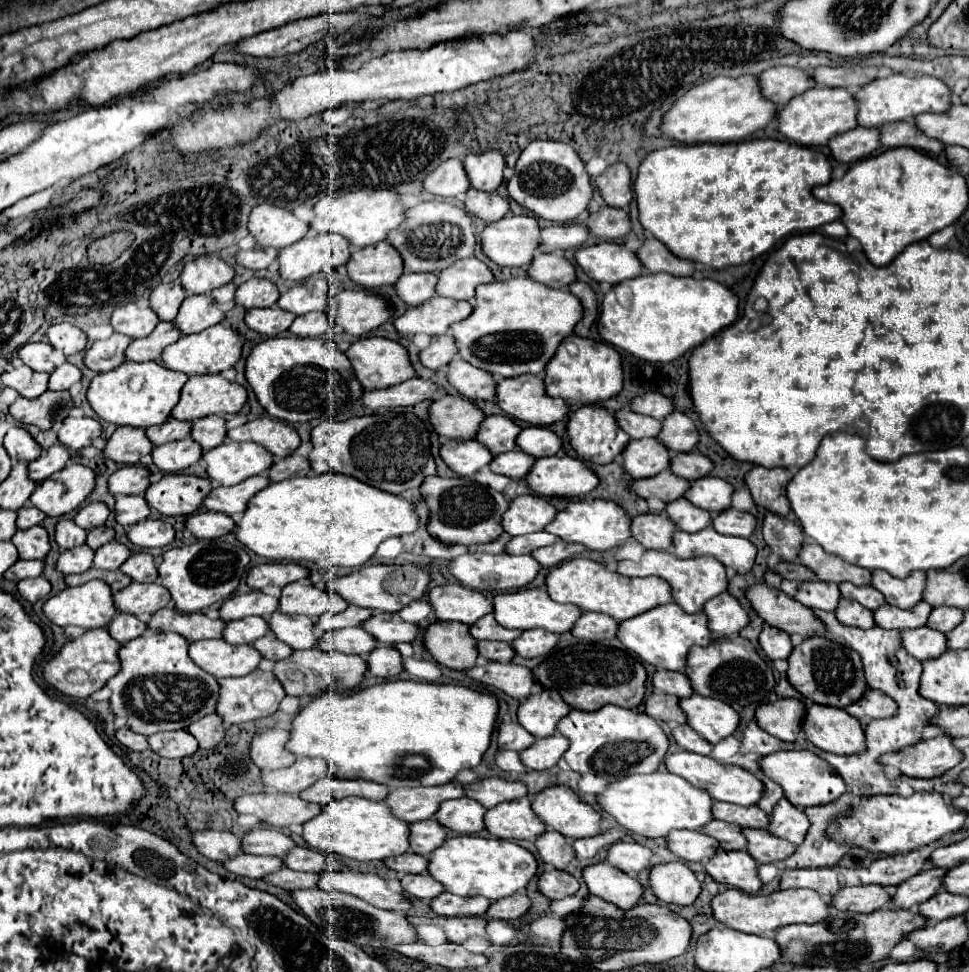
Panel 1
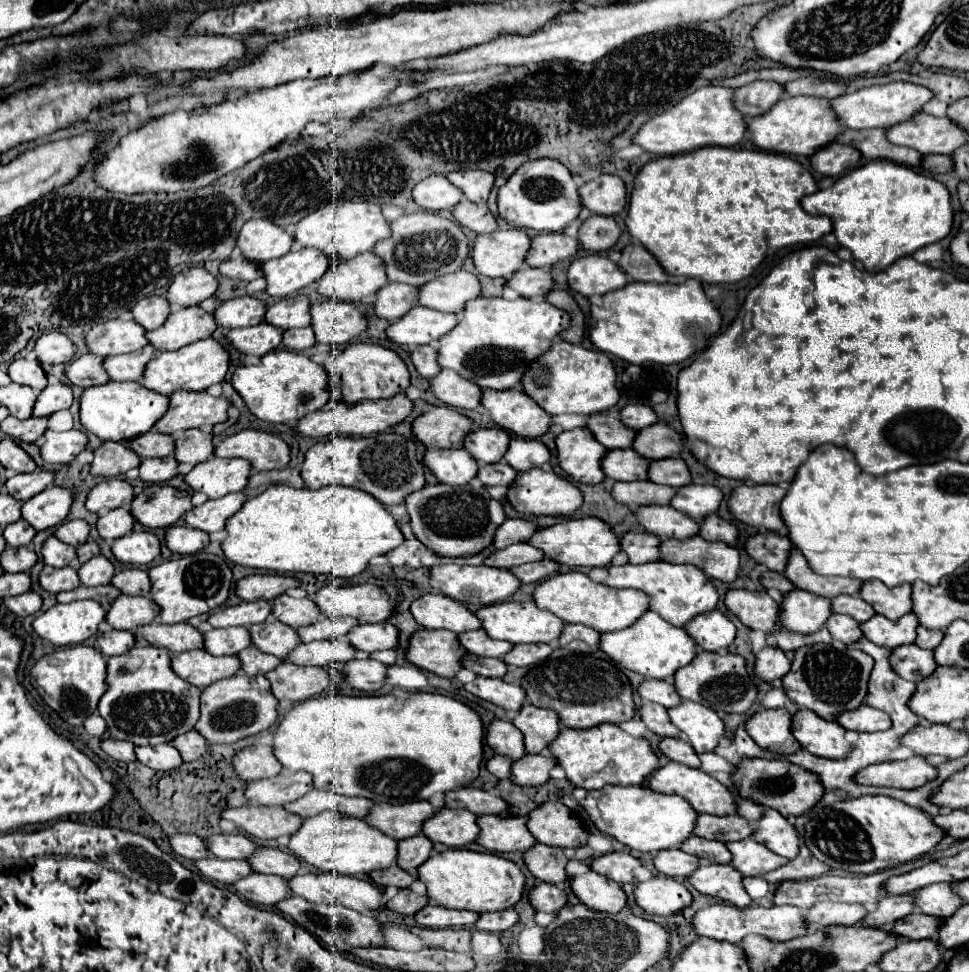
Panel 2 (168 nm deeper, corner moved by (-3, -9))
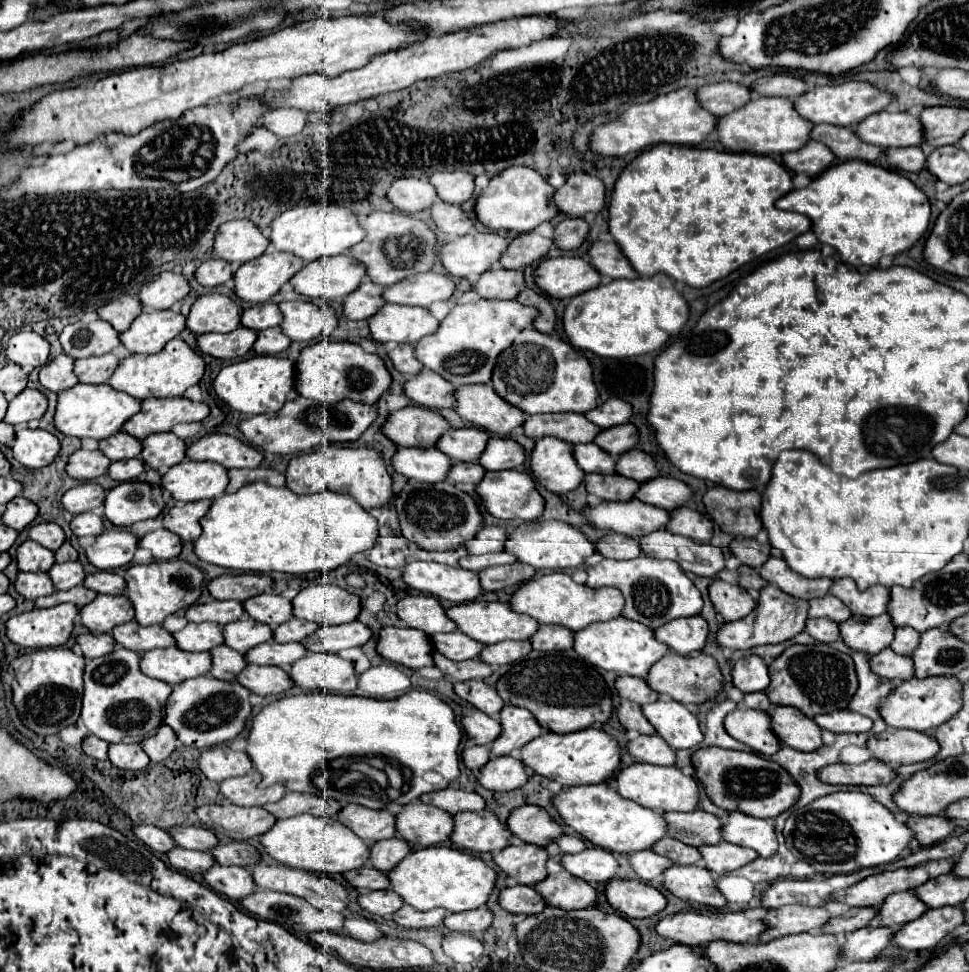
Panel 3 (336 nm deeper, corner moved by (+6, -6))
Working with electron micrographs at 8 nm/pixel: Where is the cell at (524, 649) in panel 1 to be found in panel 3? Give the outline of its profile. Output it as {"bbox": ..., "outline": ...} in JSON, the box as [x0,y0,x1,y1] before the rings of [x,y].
{"bbox":[479,641,531,665],"outline":[[[501,641],[495,645],[483,647],[483,653],[479,655],[481,661],[487,665],[507,665],[519,662],[521,657],[525,657],[531,651],[529,641]]]}

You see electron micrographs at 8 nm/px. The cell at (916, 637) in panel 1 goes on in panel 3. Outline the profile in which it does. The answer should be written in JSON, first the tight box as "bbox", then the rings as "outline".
{"bbox":[869,649,913,681],"outline":[[[883,649],[877,655],[869,657],[871,671],[879,677],[885,677],[889,681],[905,681],[913,677],[913,667],[911,667],[911,657],[897,655],[891,649]]]}

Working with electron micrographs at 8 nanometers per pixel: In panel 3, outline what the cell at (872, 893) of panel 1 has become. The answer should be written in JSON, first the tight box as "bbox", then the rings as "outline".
{"bbox":[757,905,829,943],"outline":[[[787,905],[779,909],[769,909],[763,917],[767,933],[759,937],[757,943],[773,941],[775,937],[805,933],[811,929],[821,929],[829,921],[825,907],[807,907],[807,905]]]}

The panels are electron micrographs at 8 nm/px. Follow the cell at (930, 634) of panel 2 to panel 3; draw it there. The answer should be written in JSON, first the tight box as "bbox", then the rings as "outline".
{"bbox":[891,627,919,655],"outline":[[[895,627],[895,639],[891,643],[891,649],[899,655],[911,655],[915,651],[915,645],[919,645],[919,633],[911,627]]]}

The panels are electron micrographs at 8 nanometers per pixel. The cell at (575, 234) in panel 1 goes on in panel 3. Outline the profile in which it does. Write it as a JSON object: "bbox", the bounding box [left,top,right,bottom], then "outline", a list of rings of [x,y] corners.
{"bbox":[499,233,553,269],"outline":[[[521,233],[509,243],[509,247],[503,253],[503,257],[499,259],[499,263],[505,269],[523,269],[523,267],[543,259],[551,245],[553,245],[551,239],[541,237],[537,233]]]}

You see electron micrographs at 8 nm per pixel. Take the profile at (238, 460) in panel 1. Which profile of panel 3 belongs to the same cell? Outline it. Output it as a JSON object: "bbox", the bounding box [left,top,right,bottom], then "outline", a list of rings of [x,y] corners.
{"bbox":[161,461,227,503],"outline":[[[181,461],[161,477],[161,489],[179,503],[213,501],[225,493],[227,483],[227,471],[209,461]]]}

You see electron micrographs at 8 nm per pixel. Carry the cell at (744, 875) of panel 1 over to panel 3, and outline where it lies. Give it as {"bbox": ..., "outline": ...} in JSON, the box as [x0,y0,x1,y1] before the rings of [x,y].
{"bbox":[663,865,727,909],"outline":[[[673,865],[663,873],[663,887],[675,897],[721,909],[727,901],[719,893],[713,873],[699,865]]]}

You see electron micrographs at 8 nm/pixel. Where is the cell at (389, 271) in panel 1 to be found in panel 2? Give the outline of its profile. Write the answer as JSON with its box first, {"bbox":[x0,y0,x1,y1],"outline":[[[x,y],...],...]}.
{"bbox":[318,252,390,302],"outline":[[[364,252],[330,268],[318,282],[318,292],[328,298],[360,302],[376,294],[390,280],[384,272],[384,262],[374,252]]]}

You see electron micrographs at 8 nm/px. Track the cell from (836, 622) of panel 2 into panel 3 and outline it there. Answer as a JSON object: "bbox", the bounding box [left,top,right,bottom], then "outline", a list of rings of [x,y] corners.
{"bbox":[805,619,839,643],"outline":[[[807,619],[805,633],[811,635],[815,641],[833,643],[839,637],[839,627],[827,619]]]}

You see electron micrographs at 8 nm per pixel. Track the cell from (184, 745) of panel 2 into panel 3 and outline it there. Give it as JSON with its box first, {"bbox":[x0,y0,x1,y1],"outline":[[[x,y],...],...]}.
{"bbox":[139,725,177,761],"outline":[[[161,725],[153,737],[147,737],[147,741],[141,741],[139,745],[149,755],[151,761],[163,761],[175,751],[177,737],[169,725]]]}

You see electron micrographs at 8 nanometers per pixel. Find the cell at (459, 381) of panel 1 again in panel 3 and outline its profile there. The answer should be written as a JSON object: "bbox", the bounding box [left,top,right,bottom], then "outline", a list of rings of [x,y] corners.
{"bbox":[403,369,455,409],"outline":[[[421,369],[415,377],[409,377],[403,385],[403,391],[419,407],[443,409],[455,405],[455,387],[429,369]]]}

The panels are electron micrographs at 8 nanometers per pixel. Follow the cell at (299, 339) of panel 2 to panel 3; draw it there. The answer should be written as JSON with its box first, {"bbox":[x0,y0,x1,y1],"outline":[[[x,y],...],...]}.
{"bbox":[251,327,291,355],"outline":[[[271,327],[257,333],[257,341],[253,343],[251,351],[255,355],[277,355],[277,353],[283,353],[289,347],[289,343],[291,339],[283,335],[279,327]]]}

